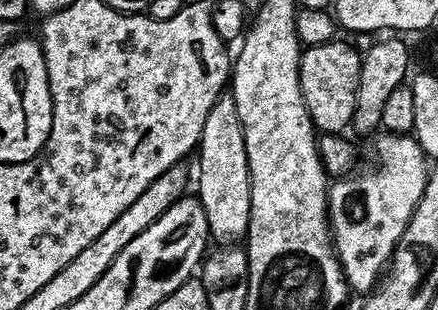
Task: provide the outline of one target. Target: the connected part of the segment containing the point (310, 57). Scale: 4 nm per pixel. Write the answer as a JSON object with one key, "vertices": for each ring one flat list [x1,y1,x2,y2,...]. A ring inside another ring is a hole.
{"vertices":[[331,41,321,43,315,47,305,48,302,52,302,64,300,65,300,89,306,102,306,108,315,128,322,133,342,133,350,126,352,109,356,109,356,89,360,81,360,65,362,55,354,52,346,43]]}

